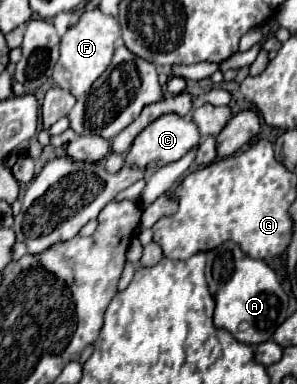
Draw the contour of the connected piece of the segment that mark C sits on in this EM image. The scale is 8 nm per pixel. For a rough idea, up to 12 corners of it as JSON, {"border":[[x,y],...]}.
{"border":[[169,113],[137,135],[125,163],[155,171],[201,143],[197,125]]}

